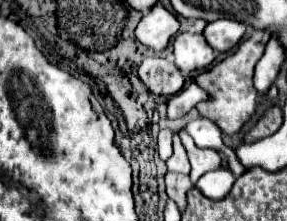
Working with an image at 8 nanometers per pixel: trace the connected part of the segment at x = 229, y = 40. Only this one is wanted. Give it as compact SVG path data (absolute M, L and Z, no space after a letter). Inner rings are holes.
M219 19L219 21L213 21L205 27L203 35L205 39L209 39L209 45L215 49L215 51L231 51L245 35L247 27L245 23L241 21L233 21L233 19Z

